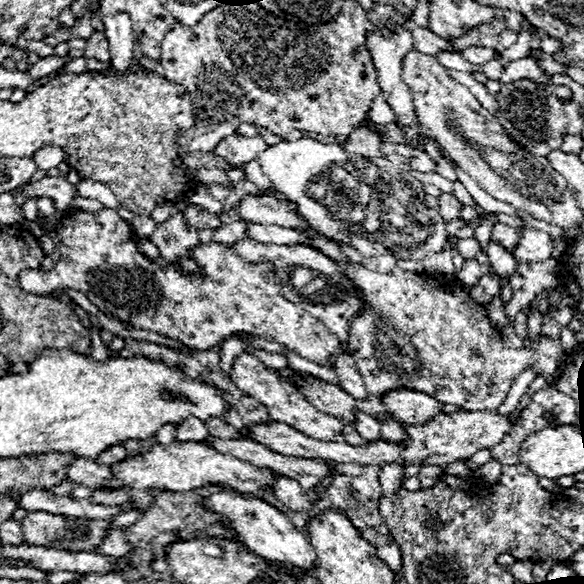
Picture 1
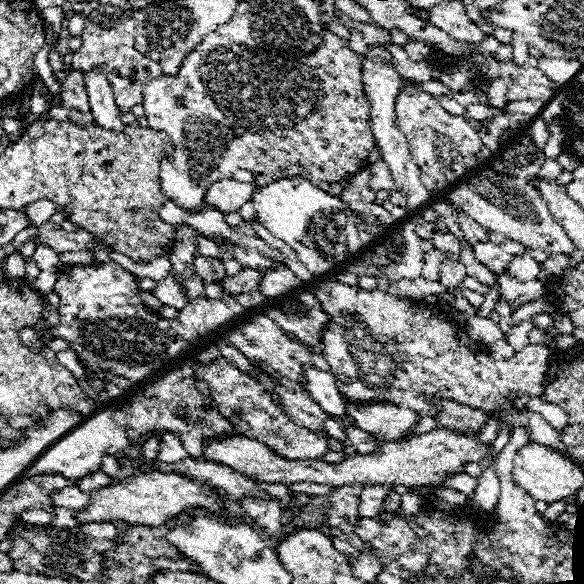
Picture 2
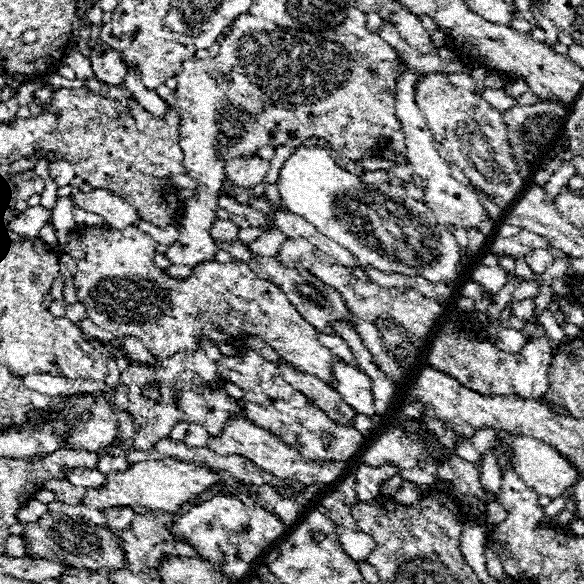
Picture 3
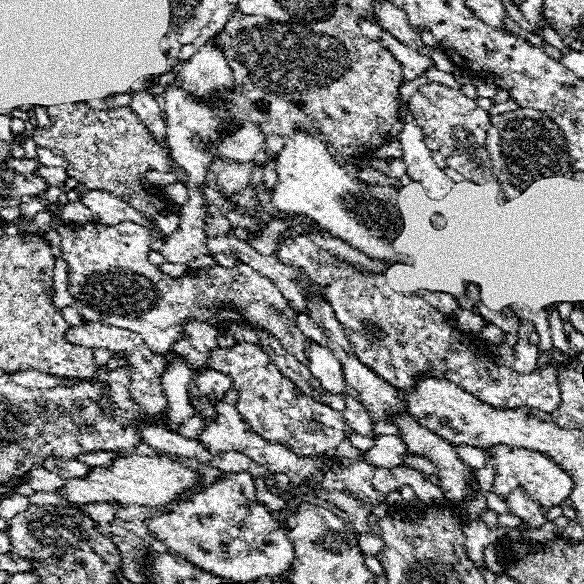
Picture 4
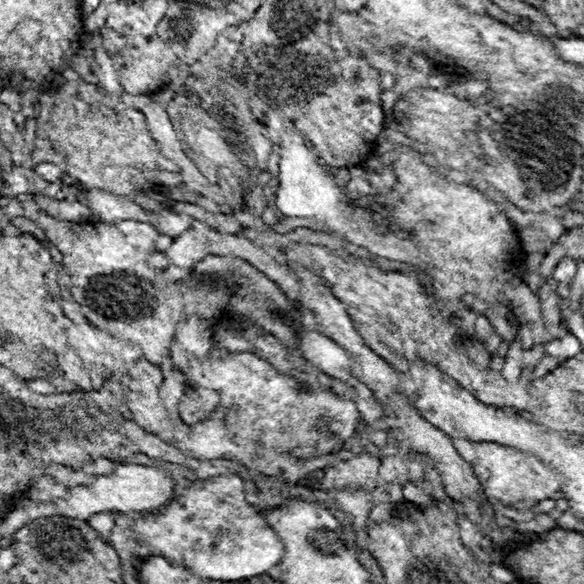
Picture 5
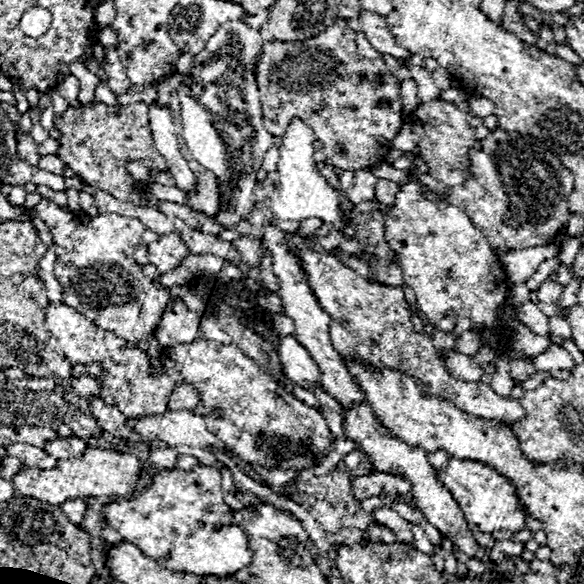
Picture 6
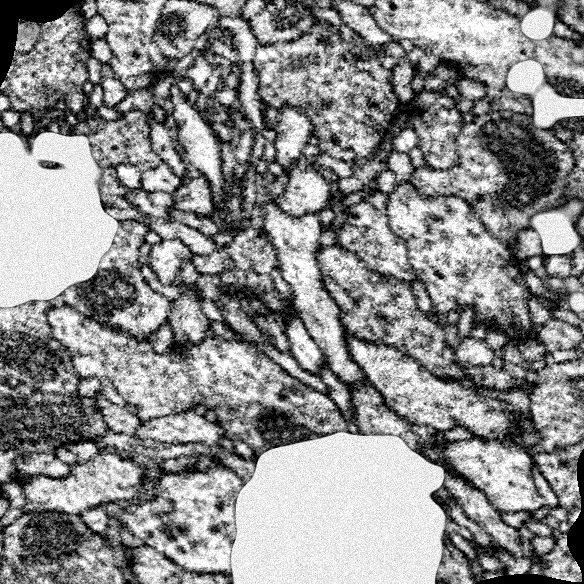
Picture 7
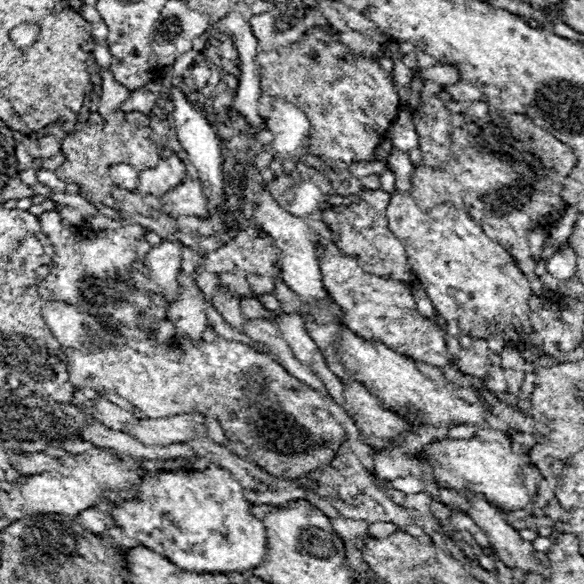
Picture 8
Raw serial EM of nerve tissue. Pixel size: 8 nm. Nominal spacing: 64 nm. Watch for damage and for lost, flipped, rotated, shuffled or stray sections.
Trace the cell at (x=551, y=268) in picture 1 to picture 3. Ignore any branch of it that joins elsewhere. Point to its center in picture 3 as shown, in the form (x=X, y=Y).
(x=522, y=272)

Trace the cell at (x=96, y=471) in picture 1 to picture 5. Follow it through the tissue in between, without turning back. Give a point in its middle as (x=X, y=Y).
(x=65, y=476)

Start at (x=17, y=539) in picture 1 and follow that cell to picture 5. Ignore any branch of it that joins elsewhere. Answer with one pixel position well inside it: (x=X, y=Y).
(x=6, y=562)

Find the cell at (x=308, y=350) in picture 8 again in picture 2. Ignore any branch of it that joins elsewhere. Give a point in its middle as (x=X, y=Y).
(x=321, y=385)

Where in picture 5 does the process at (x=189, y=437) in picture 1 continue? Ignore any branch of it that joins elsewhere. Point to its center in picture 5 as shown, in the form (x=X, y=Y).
(x=148, y=408)

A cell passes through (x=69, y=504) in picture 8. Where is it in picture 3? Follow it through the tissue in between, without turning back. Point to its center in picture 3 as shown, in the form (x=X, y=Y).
(x=162, y=485)

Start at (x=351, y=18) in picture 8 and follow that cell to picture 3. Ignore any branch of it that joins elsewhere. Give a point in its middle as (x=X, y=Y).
(x=411, y=29)

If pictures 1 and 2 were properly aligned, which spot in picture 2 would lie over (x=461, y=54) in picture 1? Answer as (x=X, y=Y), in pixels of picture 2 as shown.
(x=458, y=83)

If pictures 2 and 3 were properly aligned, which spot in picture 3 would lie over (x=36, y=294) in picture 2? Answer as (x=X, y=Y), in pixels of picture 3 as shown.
(x=51, y=253)

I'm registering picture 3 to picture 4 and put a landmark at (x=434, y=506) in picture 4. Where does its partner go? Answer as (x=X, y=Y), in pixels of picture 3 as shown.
(x=424, y=503)

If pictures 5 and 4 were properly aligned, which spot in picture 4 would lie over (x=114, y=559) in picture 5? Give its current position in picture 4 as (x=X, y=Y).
(x=112, y=551)

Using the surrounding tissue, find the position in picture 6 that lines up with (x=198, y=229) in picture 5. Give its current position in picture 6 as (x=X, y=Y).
(x=182, y=229)

